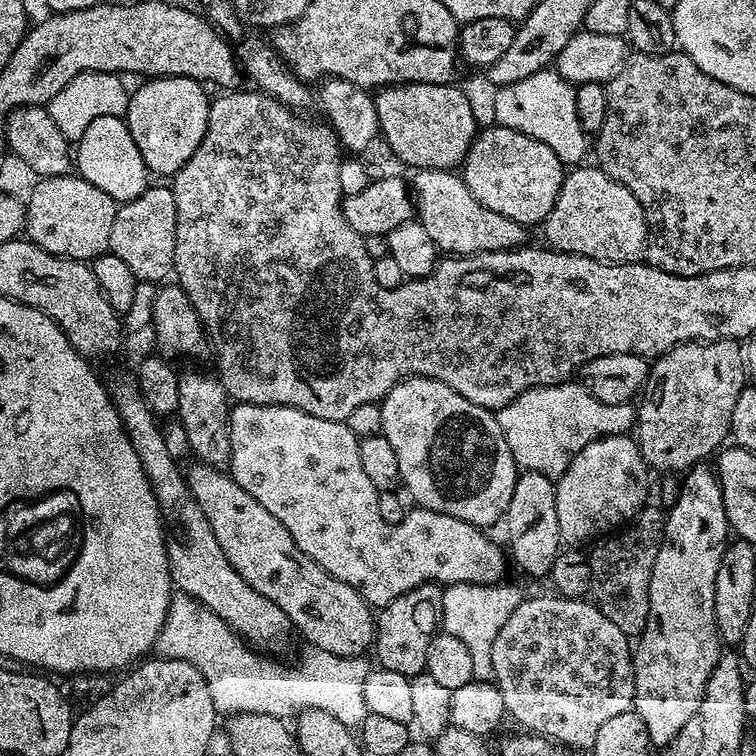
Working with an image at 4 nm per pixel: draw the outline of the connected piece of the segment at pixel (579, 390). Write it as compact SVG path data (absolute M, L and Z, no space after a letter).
M572 382L531 388L529 392L523 392L517 400L511 400L495 413L496 422L500 425L500 432L504 435L505 442L508 443L510 454L521 469L558 478L576 457L576 453L581 452L590 441L598 436L618 436L627 433L635 425L637 409L631 403L607 404L594 398L594 394L588 391L583 383L568 383Z

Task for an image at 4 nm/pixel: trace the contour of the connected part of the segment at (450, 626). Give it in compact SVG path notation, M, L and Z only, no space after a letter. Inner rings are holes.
M508 583L450 584L443 589L438 601L438 616L442 621L443 631L458 638L458 642L466 642L466 650L470 650L472 659L472 671L480 678L487 677L491 673L492 640L522 599L522 593Z

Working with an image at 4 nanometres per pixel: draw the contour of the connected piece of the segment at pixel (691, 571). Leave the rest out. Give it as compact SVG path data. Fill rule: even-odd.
M697 466L683 477L684 485L679 485L676 505L666 512L664 521L664 541L660 544L658 558L650 578L648 595L648 621L634 644L632 669L636 698L634 710L648 731L649 745L671 745L672 739L686 726L686 722L697 719L700 703L704 701L704 691L708 679L722 655L722 641L716 631L714 618L714 582L718 574L718 562L722 558L730 529L723 509L722 490L717 473L708 466Z

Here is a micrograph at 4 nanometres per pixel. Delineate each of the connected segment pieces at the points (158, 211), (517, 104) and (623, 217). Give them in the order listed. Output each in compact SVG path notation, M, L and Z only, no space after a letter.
M149 186L140 197L121 203L116 210L114 226L110 226L111 252L136 276L137 281L160 280L173 271L174 238L176 237L176 207L171 187Z
M555 70L535 72L513 84L506 84L495 89L496 97L492 100L492 112L496 115L495 123L502 128L514 128L525 132L530 138L550 146L558 154L560 163L576 166L588 152L589 133L578 122L576 113L576 89L560 77Z
M598 166L584 167L573 167L565 175L558 198L554 198L554 206L542 225L544 236L549 240L545 241L557 252L573 252L591 260L635 261L648 242L648 223L638 198Z

